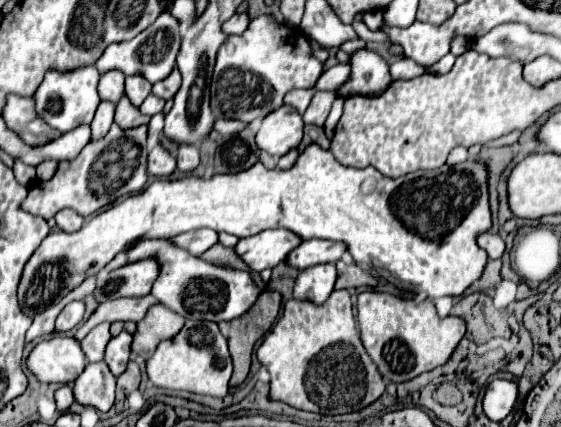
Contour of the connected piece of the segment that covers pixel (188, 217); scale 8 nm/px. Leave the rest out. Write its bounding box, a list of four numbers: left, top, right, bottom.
[18,144,492,318]

